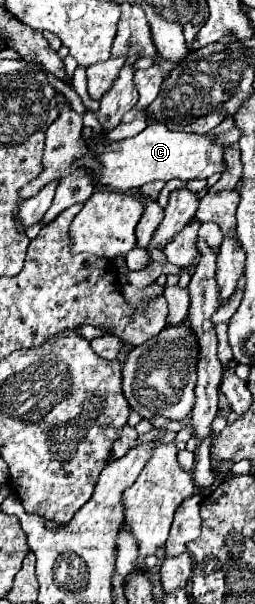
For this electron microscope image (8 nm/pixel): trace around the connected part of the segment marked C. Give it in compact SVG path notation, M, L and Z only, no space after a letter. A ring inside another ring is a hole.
M86 110L82 116L83 125L92 128L90 148L102 162L104 170L102 174L96 174L96 182L102 186L110 186L116 190L132 190L140 188L142 184L152 182L152 180L172 180L180 178L184 182L194 180L194 178L208 178L212 174L224 174L228 164L224 158L226 146L216 142L214 134L190 134L190 132L174 132L168 130L166 124L156 122L146 126L140 134L115 142L104 142L104 136L95 145L94 138L102 132L102 126L97 116Z

